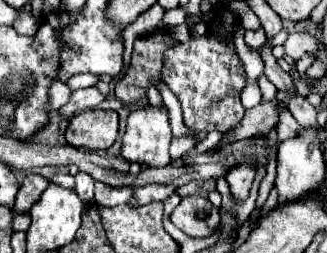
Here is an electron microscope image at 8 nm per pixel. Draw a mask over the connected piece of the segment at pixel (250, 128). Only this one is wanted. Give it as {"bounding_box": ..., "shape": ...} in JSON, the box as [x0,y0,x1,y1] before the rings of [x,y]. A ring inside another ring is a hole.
{"bounding_box":[219,102,279,144],"shape":[[[265,102],[265,104],[259,104],[251,110],[245,112],[245,118],[241,120],[241,124],[237,128],[233,128],[231,132],[227,132],[225,140],[219,144],[227,144],[227,142],[235,142],[235,140],[243,140],[243,138],[253,138],[257,134],[265,136],[275,124],[279,122],[277,118],[277,106],[271,104],[271,102]]]}

